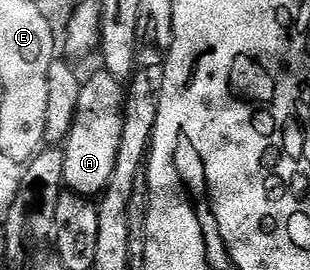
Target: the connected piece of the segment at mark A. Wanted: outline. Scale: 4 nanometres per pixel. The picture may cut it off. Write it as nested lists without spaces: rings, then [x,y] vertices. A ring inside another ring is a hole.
[[[106,70],[98,71],[83,80],[81,98],[77,100],[75,122],[63,148],[64,185],[75,195],[88,198],[95,198],[106,192],[113,178],[121,150],[123,113],[127,102],[124,81],[113,78],[113,74]]]

